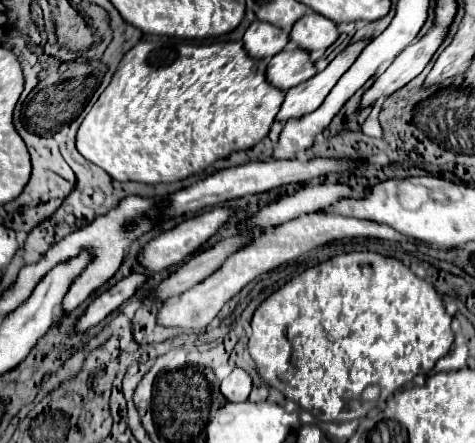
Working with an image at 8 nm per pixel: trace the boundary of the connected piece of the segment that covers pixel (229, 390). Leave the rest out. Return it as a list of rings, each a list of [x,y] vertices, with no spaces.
[[[235,368],[223,382],[221,382],[221,394],[229,402],[243,402],[249,398],[249,392],[253,388],[251,376],[243,368]]]

